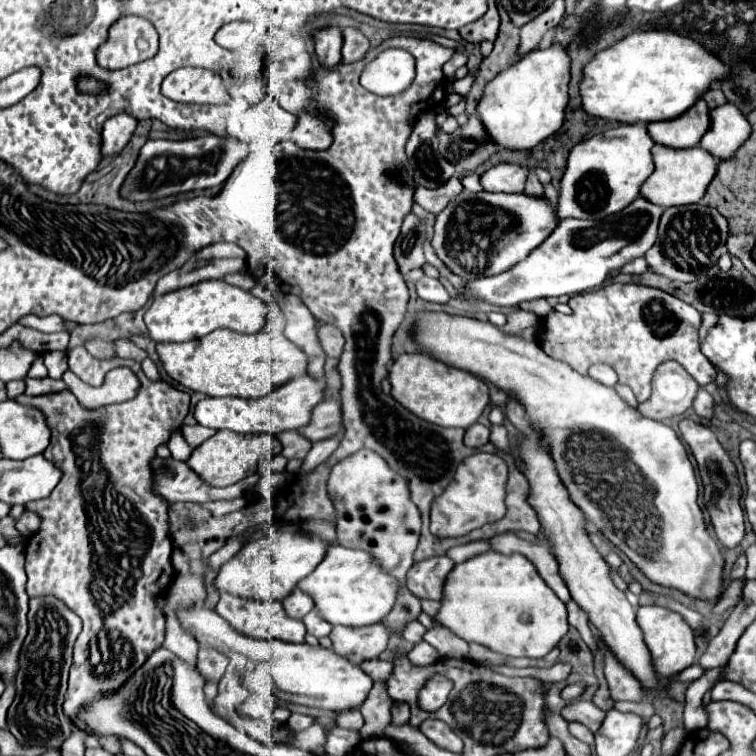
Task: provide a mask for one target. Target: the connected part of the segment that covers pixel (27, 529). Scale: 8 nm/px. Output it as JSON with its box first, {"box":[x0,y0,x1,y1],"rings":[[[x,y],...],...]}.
{"box":[17,510,39,536],"rings":[[[25,510],[23,516],[17,520],[17,530],[19,530],[23,536],[31,536],[33,532],[37,532],[37,528],[39,528],[39,516]]]}

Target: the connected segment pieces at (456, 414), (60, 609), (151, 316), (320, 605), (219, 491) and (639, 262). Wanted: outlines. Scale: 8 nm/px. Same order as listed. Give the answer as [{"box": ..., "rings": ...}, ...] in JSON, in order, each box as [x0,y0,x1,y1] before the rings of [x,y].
[{"box":[389,352,489,428],"rings":[[[415,352],[401,354],[389,368],[391,396],[409,412],[425,422],[445,426],[445,428],[469,428],[477,422],[483,408],[489,404],[487,382],[475,374],[443,364],[441,360]]]},{"box":[7,598,81,746],"rings":[[[57,598],[29,600],[29,636],[21,648],[19,670],[15,678],[17,696],[7,714],[7,728],[21,744],[61,746],[71,734],[71,722],[63,712],[67,692],[67,674],[71,668],[71,652],[81,632],[81,620]]]},{"box":[145,280,267,342],"rings":[[[209,280],[157,296],[151,308],[145,312],[145,324],[149,336],[155,342],[189,342],[203,338],[217,328],[229,328],[241,334],[255,334],[263,330],[267,318],[267,306],[257,296],[231,286],[223,280]]]},{"box":[297,546,397,626],"rings":[[[329,546],[323,562],[303,578],[297,588],[309,592],[315,602],[315,610],[333,626],[369,626],[381,622],[381,618],[393,608],[397,596],[397,582],[383,574],[379,562],[363,550]]]},{"box":[151,456,259,504],"rings":[[[155,456],[151,460],[151,472],[153,472],[153,484],[151,484],[153,494],[161,496],[169,504],[235,498],[235,496],[241,496],[247,490],[251,490],[259,480],[259,474],[253,474],[233,486],[213,488],[213,486],[203,484],[185,462],[179,462],[171,456],[169,458]]]},{"box":[623,258,649,274],"rings":[[[637,258],[637,260],[633,260],[633,262],[629,262],[629,264],[623,266],[623,272],[625,274],[643,274],[647,270],[649,270],[649,266],[645,264],[643,258]]]}]

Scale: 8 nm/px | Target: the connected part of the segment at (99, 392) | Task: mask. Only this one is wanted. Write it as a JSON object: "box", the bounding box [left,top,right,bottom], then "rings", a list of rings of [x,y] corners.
{"box":[63,367,141,408],"rings":[[[128,367],[112,369],[106,374],[102,386],[96,388],[83,384],[71,370],[63,374],[63,380],[71,388],[71,392],[79,398],[79,402],[83,406],[89,404],[89,408],[131,400],[136,396],[137,388],[141,386],[137,376]]]}

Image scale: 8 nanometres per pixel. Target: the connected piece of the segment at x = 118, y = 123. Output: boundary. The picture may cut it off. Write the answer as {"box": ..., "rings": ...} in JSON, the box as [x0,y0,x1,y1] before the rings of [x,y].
{"box":[101,114,137,158],"rings":[[[119,114],[119,116],[109,118],[103,126],[103,132],[101,132],[101,138],[103,138],[103,146],[101,146],[103,152],[101,154],[103,154],[103,158],[119,154],[127,146],[135,128],[137,128],[137,120],[127,116],[127,114]]]}

